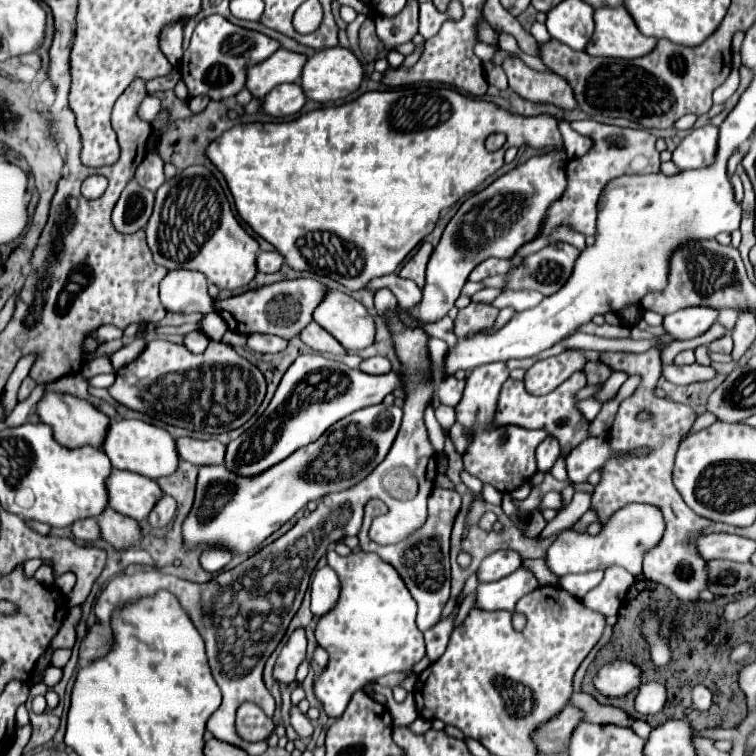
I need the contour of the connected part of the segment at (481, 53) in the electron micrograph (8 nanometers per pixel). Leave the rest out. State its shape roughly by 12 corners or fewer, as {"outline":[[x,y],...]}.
{"outline":[[484,43],[474,45],[474,53],[482,63],[492,61],[498,49]]}

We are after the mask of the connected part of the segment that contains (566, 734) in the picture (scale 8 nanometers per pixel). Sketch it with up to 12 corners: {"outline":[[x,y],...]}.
{"outline":[[564,707],[546,721],[532,741],[536,749],[568,749],[572,731],[582,719],[576,707]]}

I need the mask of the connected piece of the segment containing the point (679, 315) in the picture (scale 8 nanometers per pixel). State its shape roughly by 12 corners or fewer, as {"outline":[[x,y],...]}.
{"outline":[[698,305],[666,315],[664,327],[674,339],[706,333],[716,309]]}

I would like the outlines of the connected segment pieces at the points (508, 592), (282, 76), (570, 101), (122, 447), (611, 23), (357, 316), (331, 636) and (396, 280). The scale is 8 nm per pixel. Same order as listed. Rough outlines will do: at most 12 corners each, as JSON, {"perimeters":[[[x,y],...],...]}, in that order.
{"perimeters":[[[520,567],[496,583],[476,587],[474,607],[510,611],[520,631],[526,617],[516,601],[540,585]],[[278,49],[246,71],[246,89],[264,97],[300,81],[306,55]],[[518,57],[502,67],[510,89],[526,101],[576,109],[560,75],[534,71]],[[138,419],[110,421],[114,469],[150,479],[180,463],[174,437]],[[624,7],[594,11],[594,57],[636,59],[656,39]],[[328,289],[312,317],[344,349],[374,341],[366,307]],[[328,551],[342,581],[316,639],[326,715],[426,655],[416,601],[378,555]],[[384,275],[366,285],[368,291],[390,289],[402,309],[420,303],[422,291],[410,279]]]}

